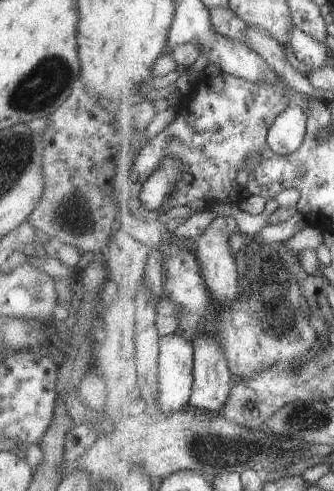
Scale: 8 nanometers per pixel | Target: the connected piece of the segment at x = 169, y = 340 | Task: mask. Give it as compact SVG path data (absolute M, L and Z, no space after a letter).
M176 331L159 339L158 413L187 409L195 380L195 346Z

